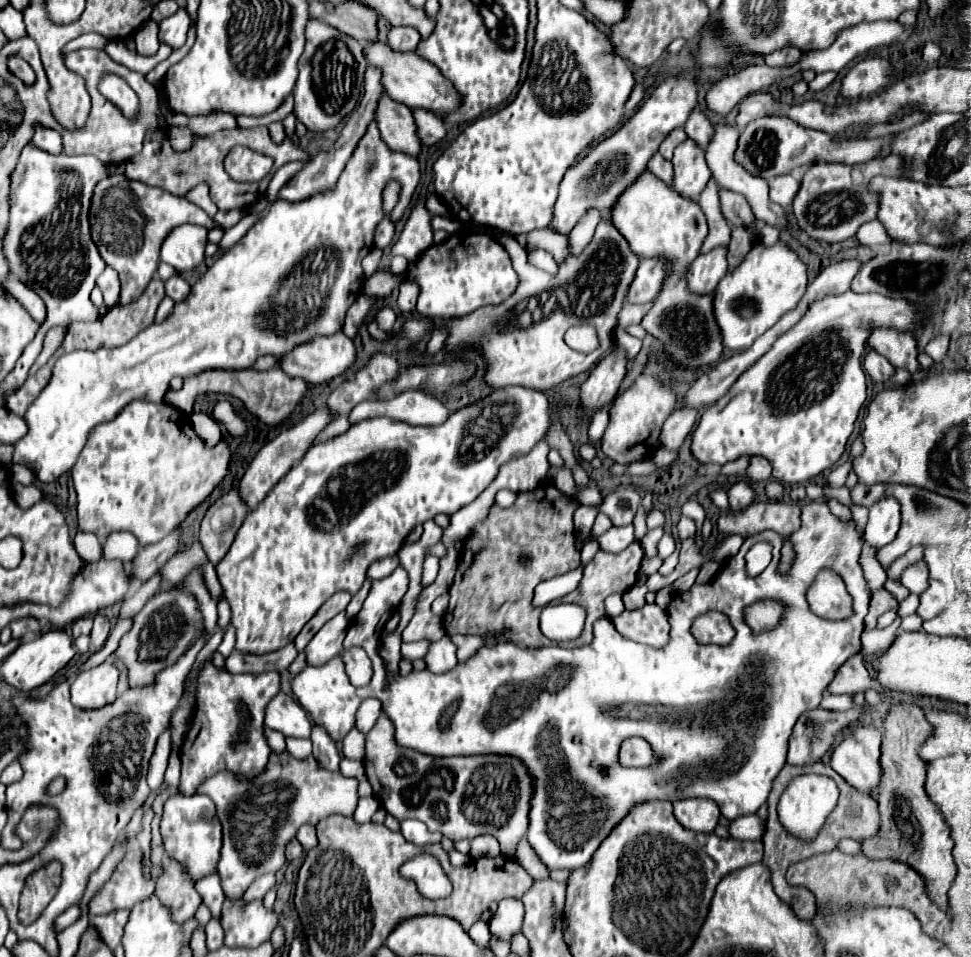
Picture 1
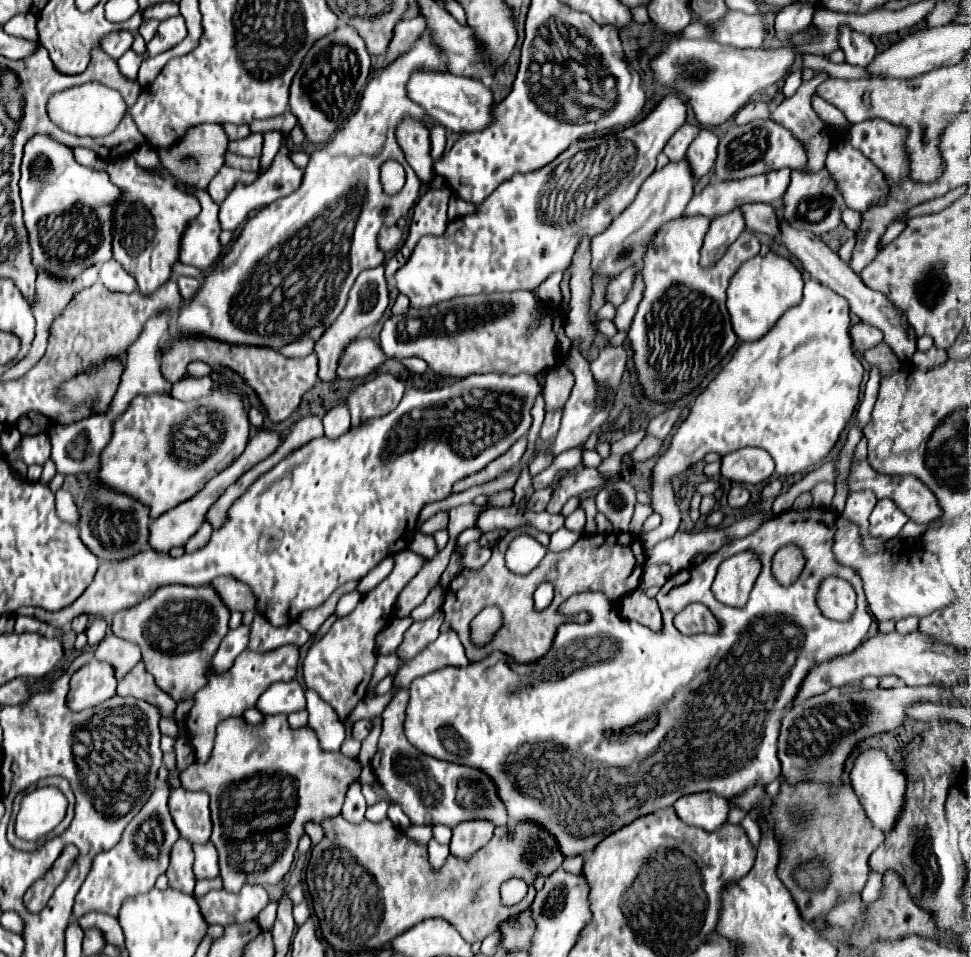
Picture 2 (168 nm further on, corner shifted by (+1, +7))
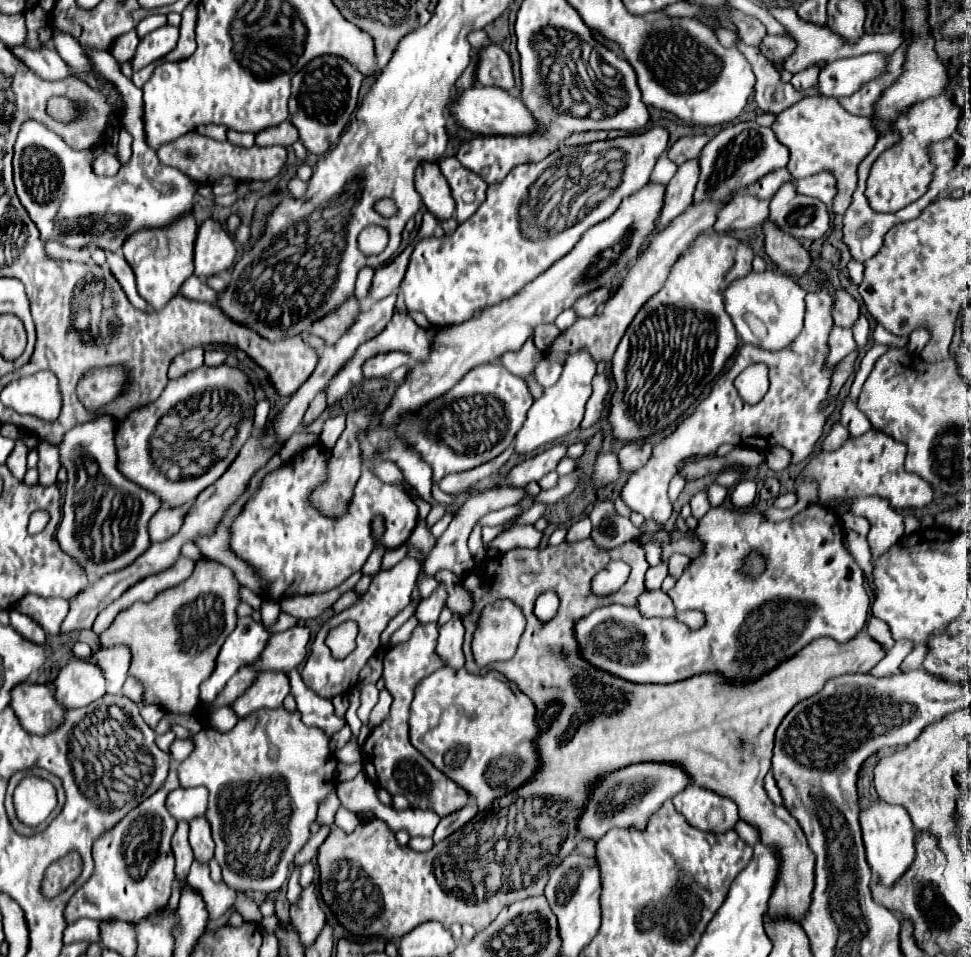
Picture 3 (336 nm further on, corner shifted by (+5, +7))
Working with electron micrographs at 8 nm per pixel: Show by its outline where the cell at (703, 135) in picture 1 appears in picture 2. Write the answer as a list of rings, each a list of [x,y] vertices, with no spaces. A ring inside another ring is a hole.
[[[701,128],[699,134],[695,136],[693,144],[687,150],[687,160],[691,164],[695,180],[699,180],[703,174],[707,174],[713,168],[713,160],[717,158],[717,134]]]

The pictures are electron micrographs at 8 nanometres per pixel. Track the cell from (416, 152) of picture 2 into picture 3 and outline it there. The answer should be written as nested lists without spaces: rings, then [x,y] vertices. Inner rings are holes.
[[[421,164],[415,176],[415,188],[423,198],[425,208],[437,216],[437,220],[449,220],[455,212],[455,200],[451,198],[451,190],[447,180],[443,178],[437,164]]]

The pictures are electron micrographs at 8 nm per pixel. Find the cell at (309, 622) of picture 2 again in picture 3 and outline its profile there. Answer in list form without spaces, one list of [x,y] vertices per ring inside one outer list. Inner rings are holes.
[[[355,572],[351,574],[341,586],[329,590],[329,592],[321,592],[321,594],[295,594],[295,596],[287,596],[283,600],[279,600],[281,604],[281,610],[291,614],[291,616],[297,616],[297,618],[303,618],[303,620],[309,620],[309,618],[319,618],[327,608],[331,608],[335,604],[335,600],[351,590],[357,580],[361,578],[361,572]]]

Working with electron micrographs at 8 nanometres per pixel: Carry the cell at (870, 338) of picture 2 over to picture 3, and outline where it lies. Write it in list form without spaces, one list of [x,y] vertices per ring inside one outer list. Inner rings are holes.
[[[843,288],[833,292],[833,320],[837,326],[845,326],[851,328],[853,322],[859,316],[859,304],[857,300],[847,294]]]

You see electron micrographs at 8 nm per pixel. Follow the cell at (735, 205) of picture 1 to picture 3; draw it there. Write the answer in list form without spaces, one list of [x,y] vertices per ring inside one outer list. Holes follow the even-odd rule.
[[[769,220],[763,224],[763,230],[765,230],[765,252],[777,264],[777,270],[791,278],[801,278],[813,264],[809,252],[793,236],[781,232]]]

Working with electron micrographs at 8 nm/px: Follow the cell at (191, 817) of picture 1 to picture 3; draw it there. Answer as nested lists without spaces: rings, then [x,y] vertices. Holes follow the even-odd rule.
[[[179,787],[167,796],[167,810],[175,820],[193,820],[199,814],[205,814],[208,803],[206,788]]]

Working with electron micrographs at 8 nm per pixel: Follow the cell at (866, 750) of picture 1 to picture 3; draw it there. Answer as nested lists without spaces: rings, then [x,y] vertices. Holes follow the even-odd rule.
[[[875,800],[867,810],[861,810],[861,828],[871,870],[877,874],[881,884],[893,886],[915,860],[915,828],[909,814],[901,806],[891,806],[883,800]]]

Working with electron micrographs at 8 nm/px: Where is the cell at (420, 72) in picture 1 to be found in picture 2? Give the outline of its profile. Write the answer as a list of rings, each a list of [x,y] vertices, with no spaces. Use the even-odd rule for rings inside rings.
[[[415,68],[407,84],[407,96],[415,104],[419,104],[425,110],[425,114],[433,118],[435,124],[441,124],[453,132],[483,130],[491,122],[493,94],[477,78],[465,78],[465,76],[453,76],[449,72]]]

